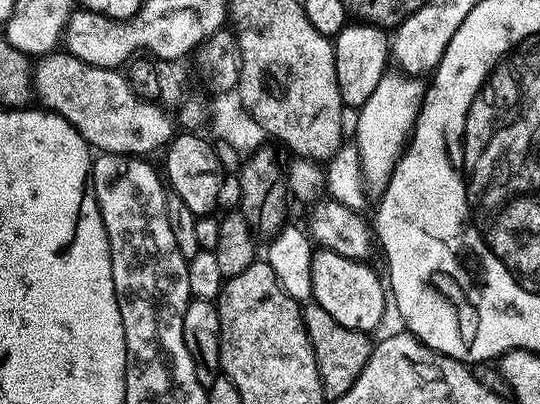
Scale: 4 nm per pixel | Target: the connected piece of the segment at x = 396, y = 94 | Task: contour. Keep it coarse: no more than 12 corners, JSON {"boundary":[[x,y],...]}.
{"boundary":[[385,72],[359,107],[364,185],[383,192],[410,142],[425,83]]}

